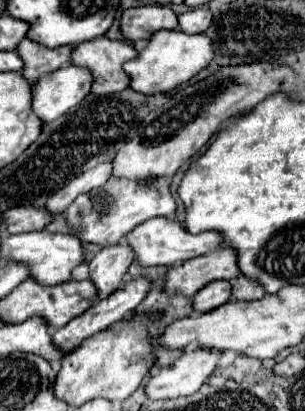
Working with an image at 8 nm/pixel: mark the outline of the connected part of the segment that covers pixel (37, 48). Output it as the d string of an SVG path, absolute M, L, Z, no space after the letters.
M23 38L17 46L17 52L25 62L23 76L29 78L31 82L35 82L43 74L49 74L53 70L59 70L59 68L71 64L71 50L73 50L73 46L59 46L59 48L51 50L29 38Z

